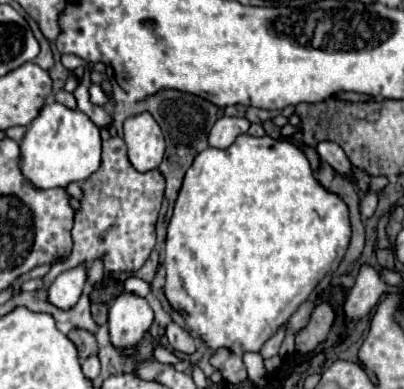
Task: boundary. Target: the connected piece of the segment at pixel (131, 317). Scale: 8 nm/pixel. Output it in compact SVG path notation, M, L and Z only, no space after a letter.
M122 291L114 303L110 303L108 327L112 345L122 349L124 355L132 355L134 347L142 341L152 321L154 313L148 305L148 299Z

